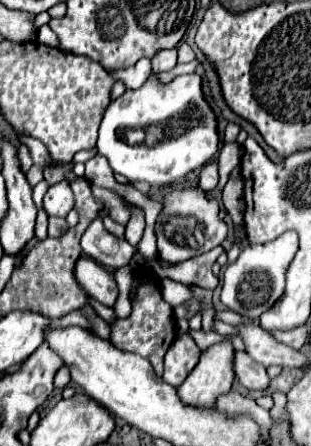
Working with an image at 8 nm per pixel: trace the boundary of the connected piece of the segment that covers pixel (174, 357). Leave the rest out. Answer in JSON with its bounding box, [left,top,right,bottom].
[163,334,201,386]

